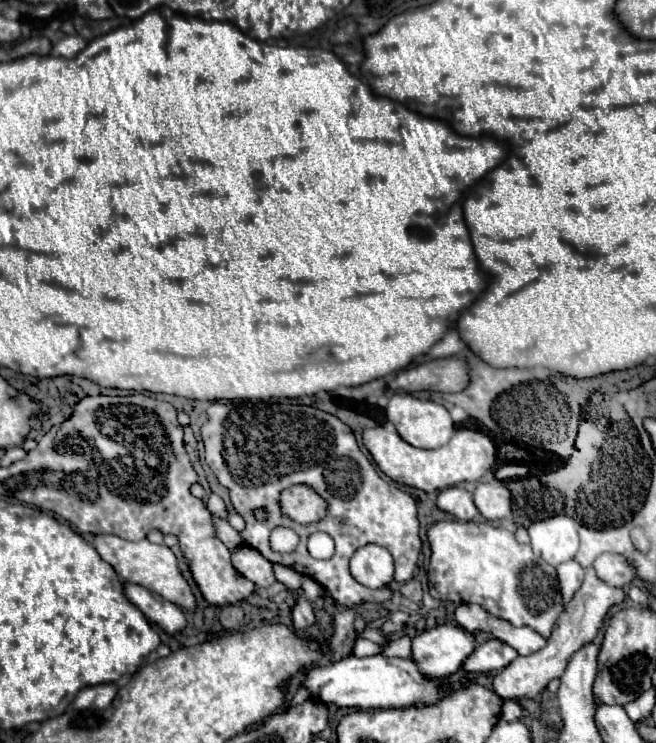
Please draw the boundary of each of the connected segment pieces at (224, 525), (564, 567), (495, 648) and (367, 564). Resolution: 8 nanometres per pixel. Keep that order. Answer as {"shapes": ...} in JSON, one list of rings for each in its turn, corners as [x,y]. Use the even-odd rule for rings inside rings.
{"shapes":[[[[214,516],[214,524],[216,524],[216,530],[218,530],[218,538],[220,538],[230,550],[242,546],[242,534],[240,534],[238,530],[234,530],[226,520],[220,520],[220,518]]],[[[568,560],[566,564],[560,564],[556,570],[558,570],[558,580],[560,580],[564,602],[568,602],[582,584],[584,568],[576,560]]],[[[490,638],[480,644],[464,662],[464,670],[470,674],[488,674],[492,670],[502,670],[510,660],[514,660],[518,652],[502,640]]],[[[366,544],[350,558],[350,574],[368,588],[388,586],[394,578],[394,560],[390,552],[376,544]]]]}

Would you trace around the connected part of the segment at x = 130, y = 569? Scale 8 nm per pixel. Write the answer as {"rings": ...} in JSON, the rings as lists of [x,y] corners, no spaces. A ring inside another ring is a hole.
{"rings":[[[96,534],[92,538],[92,546],[100,554],[100,558],[104,562],[108,562],[120,574],[122,580],[140,584],[140,586],[160,594],[162,598],[174,602],[180,608],[192,610],[196,606],[190,584],[182,578],[182,574],[178,570],[178,560],[166,544],[158,546],[158,544],[150,544],[146,538],[138,540],[138,542],[130,542],[130,540],[122,540],[120,536],[114,536],[114,534]]]}

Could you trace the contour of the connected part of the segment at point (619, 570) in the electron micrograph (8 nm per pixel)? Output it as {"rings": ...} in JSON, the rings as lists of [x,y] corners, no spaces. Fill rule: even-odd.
{"rings":[[[602,554],[594,562],[594,568],[596,568],[598,576],[606,584],[612,584],[612,586],[628,586],[638,576],[634,564],[622,554]]]}

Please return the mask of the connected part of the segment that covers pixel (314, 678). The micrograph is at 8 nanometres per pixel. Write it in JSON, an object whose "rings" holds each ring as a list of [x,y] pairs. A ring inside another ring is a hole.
{"rings":[[[382,654],[370,658],[348,656],[328,666],[316,666],[306,674],[304,686],[312,690],[314,698],[348,708],[410,708],[410,706],[430,706],[438,704],[442,696],[448,696],[454,690],[468,688],[468,674],[454,672],[446,678],[428,678],[422,676],[414,660],[410,658],[388,658]]]}

